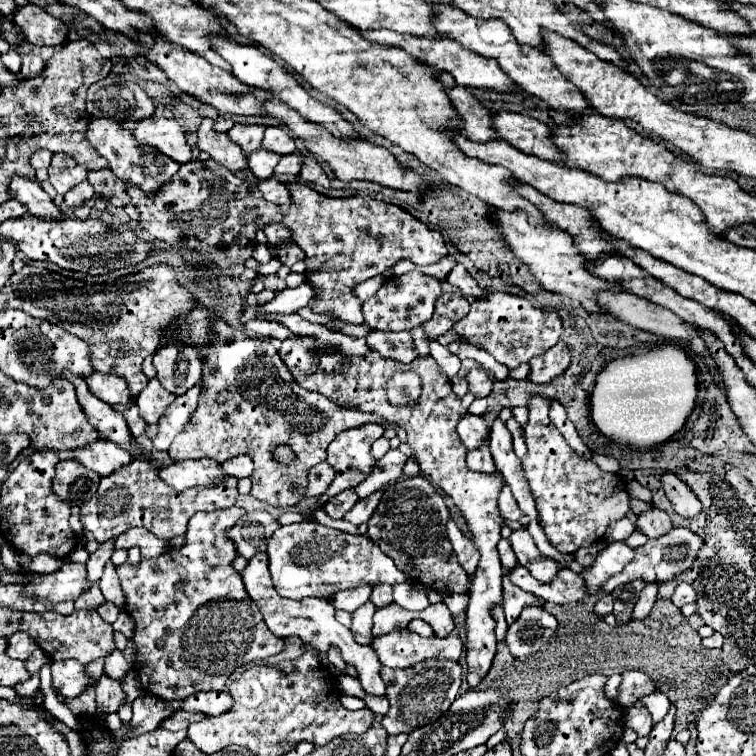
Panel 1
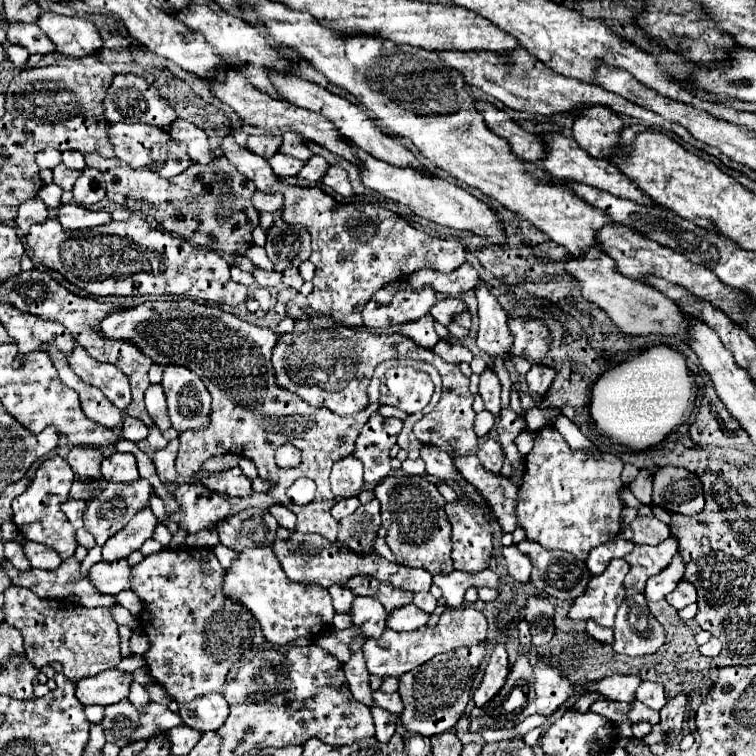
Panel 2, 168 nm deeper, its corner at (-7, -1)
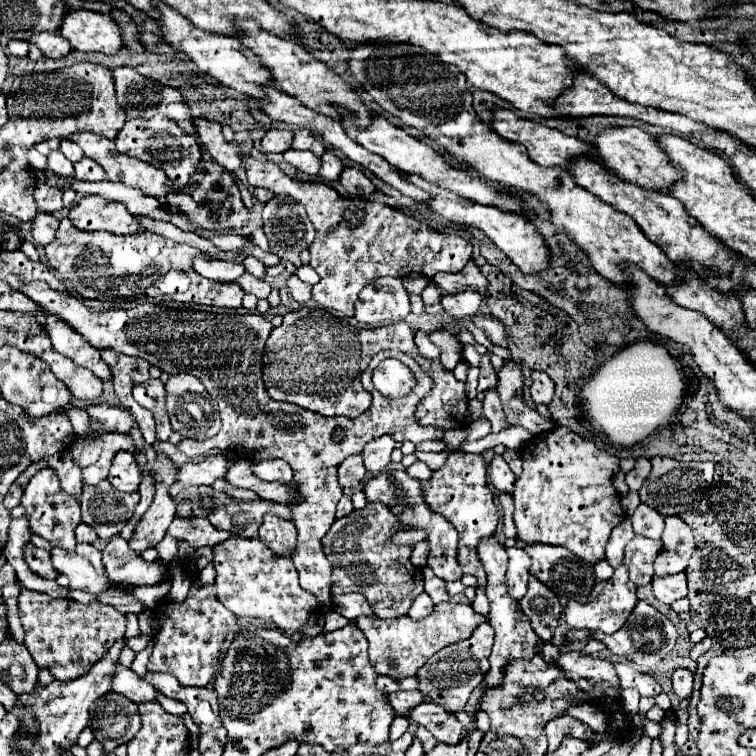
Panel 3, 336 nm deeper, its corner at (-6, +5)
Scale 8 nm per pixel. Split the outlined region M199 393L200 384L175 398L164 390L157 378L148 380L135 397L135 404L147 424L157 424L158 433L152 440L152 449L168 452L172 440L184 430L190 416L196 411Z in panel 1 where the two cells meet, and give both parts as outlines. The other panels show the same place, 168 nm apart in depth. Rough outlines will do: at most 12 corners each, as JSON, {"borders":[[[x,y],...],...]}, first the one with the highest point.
{"borders":[[[152,378],[135,397],[147,424],[157,424],[174,398]],[[200,384],[174,398],[152,449],[168,452],[196,411]]]}

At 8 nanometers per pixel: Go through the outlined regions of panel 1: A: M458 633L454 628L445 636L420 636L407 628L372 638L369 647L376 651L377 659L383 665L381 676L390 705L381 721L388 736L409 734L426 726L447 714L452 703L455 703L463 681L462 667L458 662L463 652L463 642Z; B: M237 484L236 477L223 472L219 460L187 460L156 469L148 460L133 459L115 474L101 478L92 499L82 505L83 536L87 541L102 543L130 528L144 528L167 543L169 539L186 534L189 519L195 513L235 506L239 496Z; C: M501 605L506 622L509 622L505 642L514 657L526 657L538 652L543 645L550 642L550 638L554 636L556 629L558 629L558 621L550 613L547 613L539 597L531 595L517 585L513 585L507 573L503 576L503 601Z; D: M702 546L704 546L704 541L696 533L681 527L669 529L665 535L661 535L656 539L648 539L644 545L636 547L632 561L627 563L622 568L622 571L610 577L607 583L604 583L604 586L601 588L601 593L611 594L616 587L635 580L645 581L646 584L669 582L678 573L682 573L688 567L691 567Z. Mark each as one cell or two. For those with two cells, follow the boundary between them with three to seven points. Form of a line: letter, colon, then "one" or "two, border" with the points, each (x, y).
A: two, border (457, 661), (435, 657), (420, 660), (406, 668), (383, 666)
B: two, border (158, 469), (158, 475), (164, 482), (177, 490), (197, 485), (221, 485), (227, 476)
C: two, border (542, 605), (527, 605), (515, 620), (509, 624)
D: one

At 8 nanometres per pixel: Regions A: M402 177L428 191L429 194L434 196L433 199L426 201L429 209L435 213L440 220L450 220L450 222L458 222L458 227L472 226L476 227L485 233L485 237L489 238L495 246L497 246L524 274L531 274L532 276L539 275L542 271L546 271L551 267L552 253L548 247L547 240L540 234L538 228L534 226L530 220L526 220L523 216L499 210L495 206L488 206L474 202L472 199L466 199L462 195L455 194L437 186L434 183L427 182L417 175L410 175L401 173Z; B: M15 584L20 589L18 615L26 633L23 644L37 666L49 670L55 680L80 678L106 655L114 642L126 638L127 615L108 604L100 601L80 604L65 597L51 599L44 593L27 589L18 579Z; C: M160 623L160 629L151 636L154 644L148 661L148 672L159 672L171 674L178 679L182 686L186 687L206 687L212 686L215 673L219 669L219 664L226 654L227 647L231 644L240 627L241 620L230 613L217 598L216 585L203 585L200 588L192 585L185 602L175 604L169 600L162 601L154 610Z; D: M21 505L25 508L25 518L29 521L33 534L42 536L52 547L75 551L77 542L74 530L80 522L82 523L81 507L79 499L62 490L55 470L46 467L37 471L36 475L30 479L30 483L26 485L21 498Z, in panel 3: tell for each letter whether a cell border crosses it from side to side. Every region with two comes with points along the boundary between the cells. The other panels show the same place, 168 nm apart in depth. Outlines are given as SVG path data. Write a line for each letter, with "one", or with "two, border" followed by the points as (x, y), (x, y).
A: one
B: one
C: one
D: one

